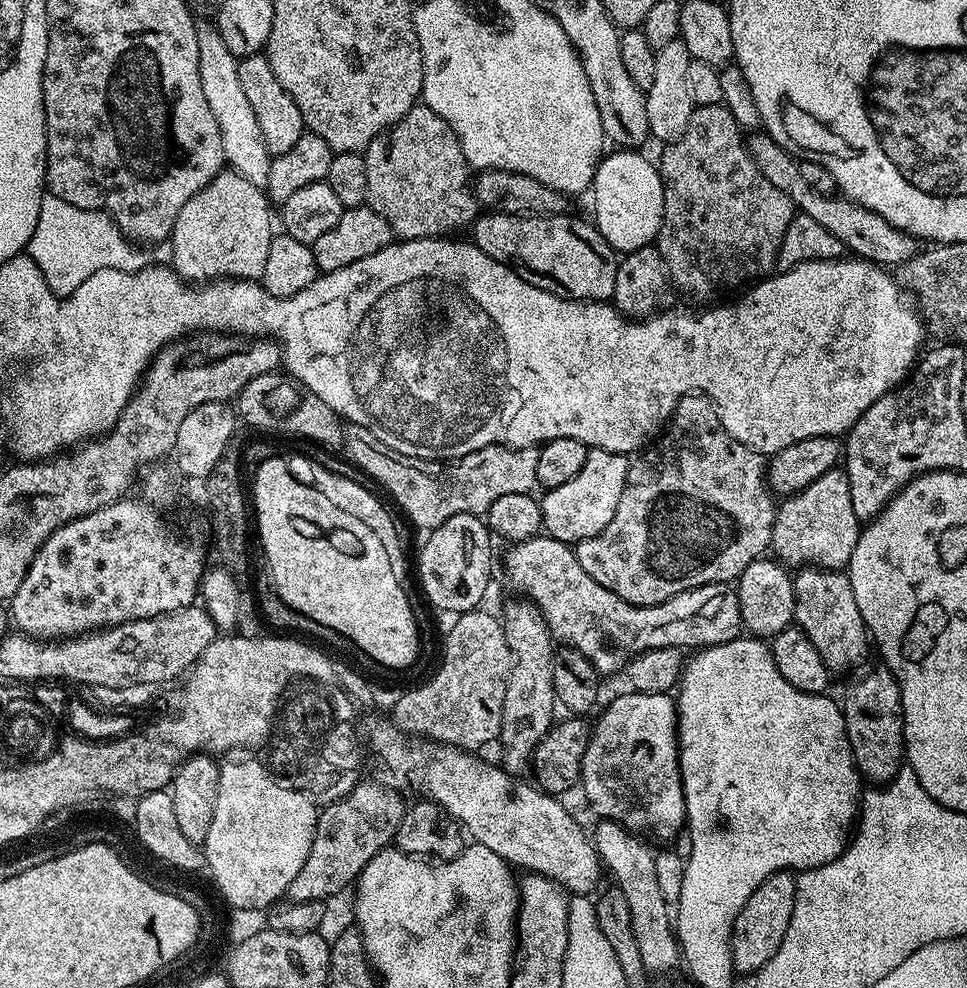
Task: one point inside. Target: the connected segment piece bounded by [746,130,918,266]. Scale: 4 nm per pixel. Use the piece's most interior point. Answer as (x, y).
(867, 235)

